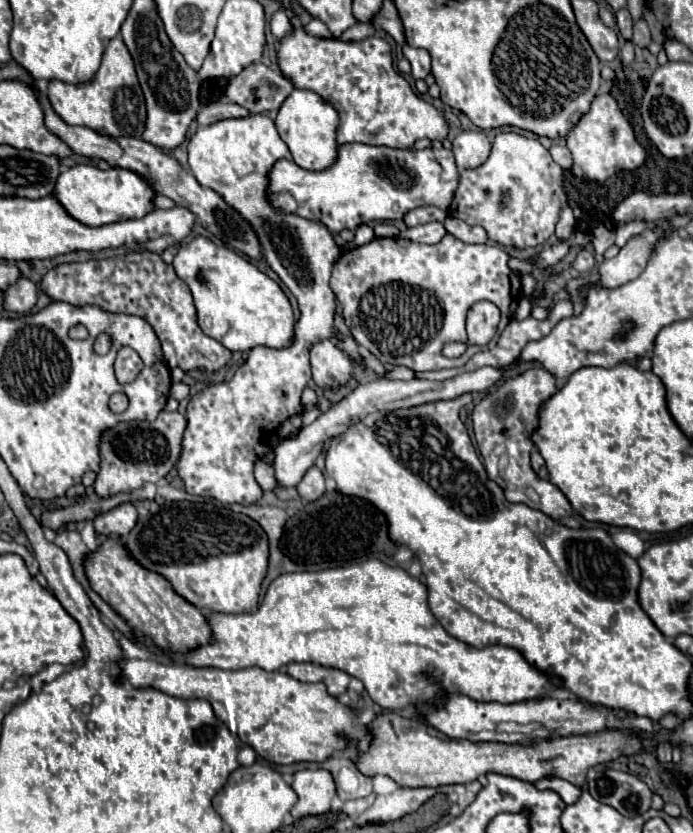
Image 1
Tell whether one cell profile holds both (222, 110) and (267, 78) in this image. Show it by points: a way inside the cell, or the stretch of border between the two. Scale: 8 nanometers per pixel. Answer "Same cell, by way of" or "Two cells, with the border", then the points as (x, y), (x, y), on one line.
Two cells, with the border (224, 98), (227, 99), (229, 102), (234, 102), (237, 103), (239, 106), (246, 107), (246, 109), (250, 111), (251, 114)

